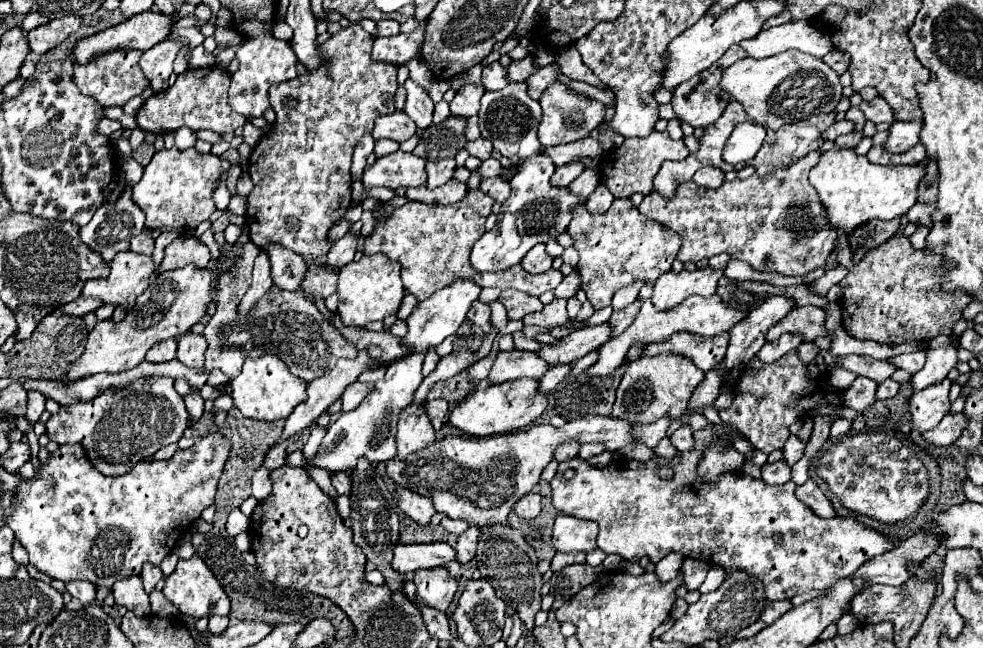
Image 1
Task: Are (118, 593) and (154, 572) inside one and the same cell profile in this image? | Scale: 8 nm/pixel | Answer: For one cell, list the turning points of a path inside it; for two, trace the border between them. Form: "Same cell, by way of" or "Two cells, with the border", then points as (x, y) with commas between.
Two cells, with the border (140, 575), (143, 582), (143, 589), (149, 594)

